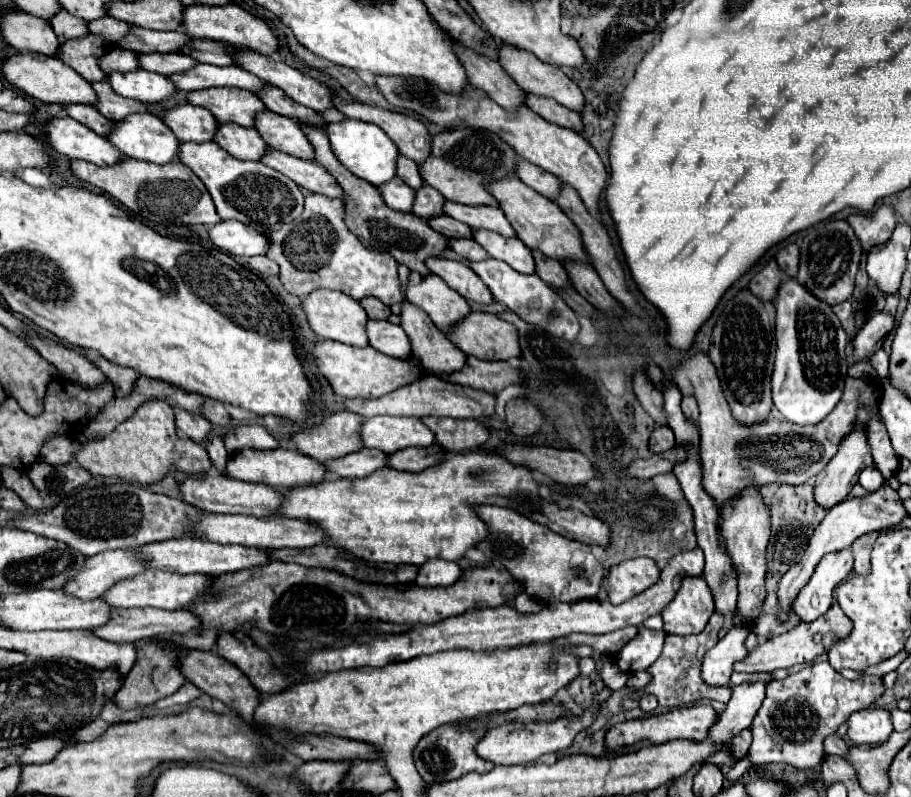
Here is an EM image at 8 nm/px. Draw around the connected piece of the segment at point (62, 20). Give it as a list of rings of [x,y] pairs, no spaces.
[[[60,10],[54,18],[48,20],[48,24],[52,26],[52,30],[56,32],[58,40],[72,40],[72,38],[82,38],[88,36],[88,28],[86,22],[82,18],[76,18],[72,14],[68,14],[66,10]]]

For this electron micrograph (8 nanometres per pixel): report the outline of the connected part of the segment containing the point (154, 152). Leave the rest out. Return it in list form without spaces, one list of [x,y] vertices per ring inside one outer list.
[[[150,112],[130,114],[122,120],[116,120],[106,138],[124,156],[136,160],[166,164],[178,158],[176,136],[158,116]]]

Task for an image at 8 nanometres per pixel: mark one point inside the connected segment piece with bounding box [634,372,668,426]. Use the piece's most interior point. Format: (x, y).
(650, 398)

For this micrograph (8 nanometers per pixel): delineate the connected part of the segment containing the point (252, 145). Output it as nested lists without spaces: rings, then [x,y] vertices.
[[[218,124],[214,142],[238,160],[260,160],[268,150],[254,128],[236,124]]]

